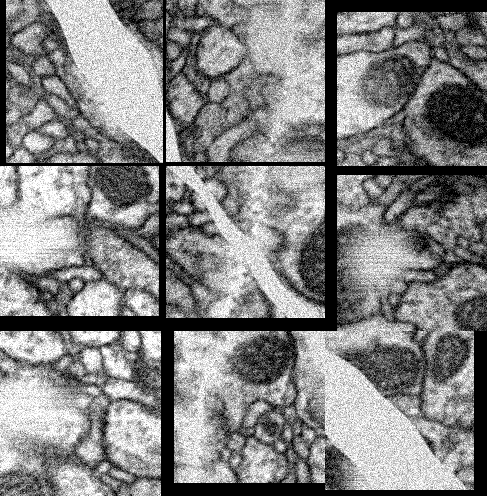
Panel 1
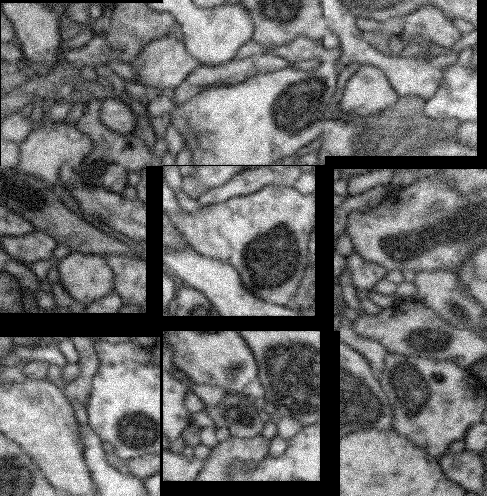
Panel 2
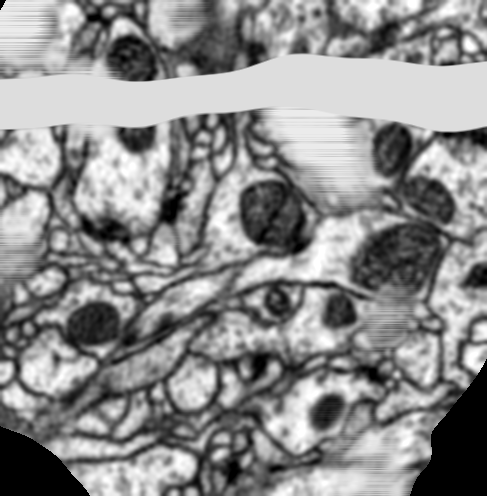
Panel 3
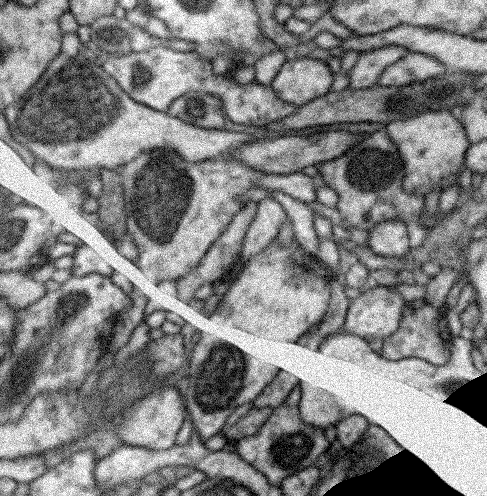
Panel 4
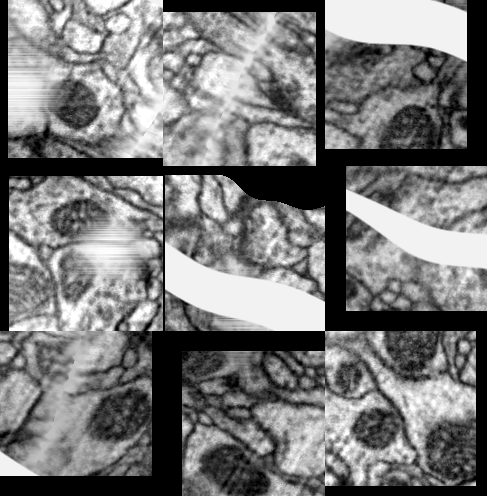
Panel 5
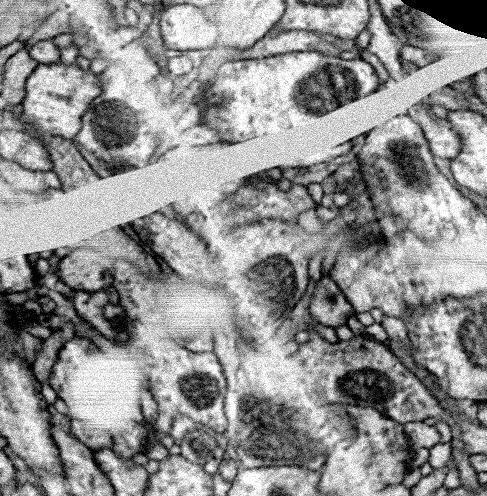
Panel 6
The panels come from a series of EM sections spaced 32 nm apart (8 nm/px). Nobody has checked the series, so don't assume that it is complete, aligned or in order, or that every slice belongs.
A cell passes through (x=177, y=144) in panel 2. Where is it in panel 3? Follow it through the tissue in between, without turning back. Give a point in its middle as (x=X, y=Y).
(x=94, y=243)

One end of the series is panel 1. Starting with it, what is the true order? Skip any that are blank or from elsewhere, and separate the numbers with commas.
1, 5, 6, 3, 4, 2

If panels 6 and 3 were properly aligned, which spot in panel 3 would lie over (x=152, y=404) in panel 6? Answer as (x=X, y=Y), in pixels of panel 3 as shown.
(x=340, y=360)

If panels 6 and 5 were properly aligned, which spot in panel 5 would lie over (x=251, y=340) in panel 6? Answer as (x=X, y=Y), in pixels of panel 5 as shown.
(x=403, y=368)

